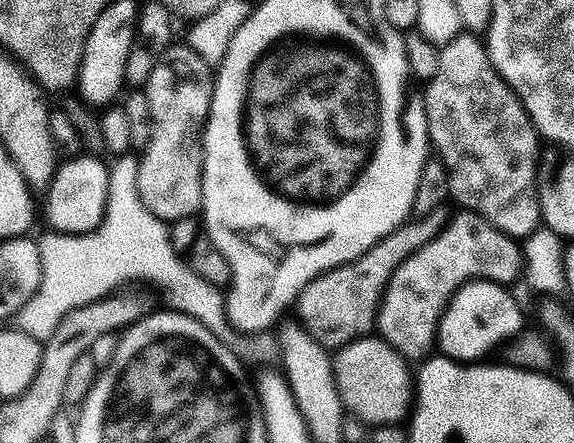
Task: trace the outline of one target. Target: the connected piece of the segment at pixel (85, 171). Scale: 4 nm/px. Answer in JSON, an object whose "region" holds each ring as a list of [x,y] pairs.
{"region":[[[82,156],[63,160],[47,184],[48,202],[44,205],[44,217],[53,232],[86,234],[99,225],[105,212],[109,166],[94,157]]]}

